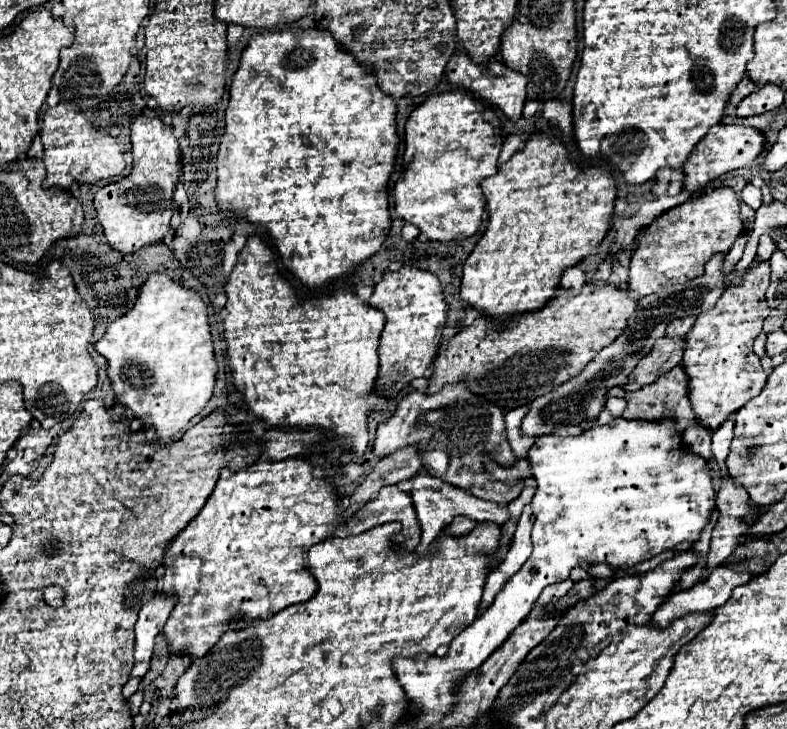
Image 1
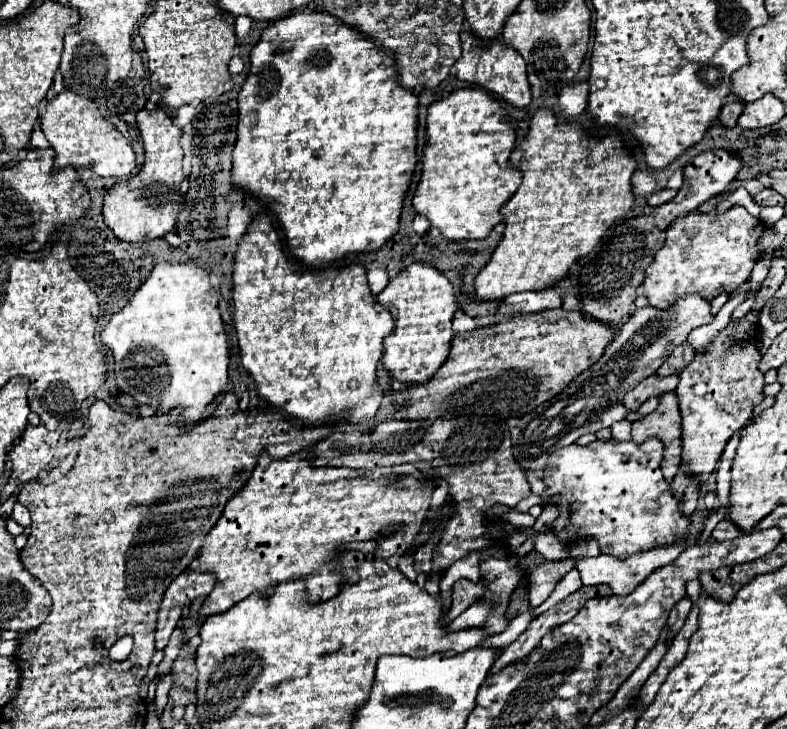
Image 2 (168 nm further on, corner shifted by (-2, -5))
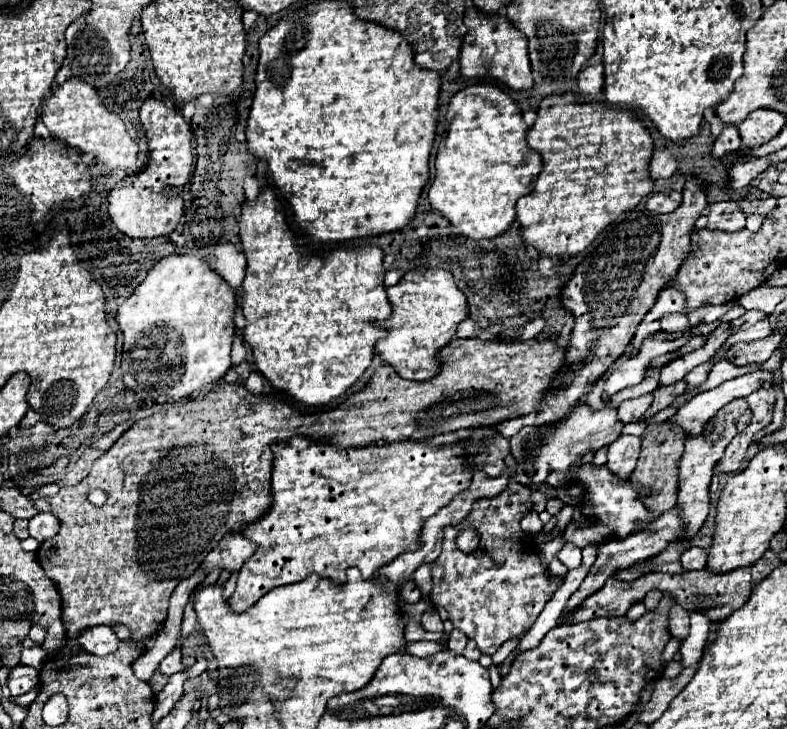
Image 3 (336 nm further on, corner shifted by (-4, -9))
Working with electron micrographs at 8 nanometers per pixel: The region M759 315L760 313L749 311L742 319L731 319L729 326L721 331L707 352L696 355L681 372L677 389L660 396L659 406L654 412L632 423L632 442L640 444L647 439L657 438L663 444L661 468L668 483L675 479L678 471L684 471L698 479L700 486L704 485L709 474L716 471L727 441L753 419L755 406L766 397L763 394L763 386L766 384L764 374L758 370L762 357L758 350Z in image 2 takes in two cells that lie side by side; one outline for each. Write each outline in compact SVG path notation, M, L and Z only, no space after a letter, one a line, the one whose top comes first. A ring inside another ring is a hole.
M749 311L742 319L731 319L729 326L721 331L717 339L711 343L705 354L696 355L687 368L679 375L679 384L675 390L682 418L682 455L680 471L698 479L704 485L709 474L716 471L721 454L727 441L751 420L757 404L766 397L763 394L764 374L759 372L761 360L759 353L758 322L760 313Z
M675 391L660 396L659 406L654 412L649 413L640 421L632 423L632 442L640 444L650 438L657 438L663 444L662 474L666 481L670 483L680 471L682 455L682 418Z

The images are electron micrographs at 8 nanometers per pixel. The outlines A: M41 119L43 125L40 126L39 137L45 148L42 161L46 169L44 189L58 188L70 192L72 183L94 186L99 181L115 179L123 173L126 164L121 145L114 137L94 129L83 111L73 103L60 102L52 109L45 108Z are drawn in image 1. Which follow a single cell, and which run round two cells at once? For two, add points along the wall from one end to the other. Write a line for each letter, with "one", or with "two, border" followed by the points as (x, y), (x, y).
A: one

